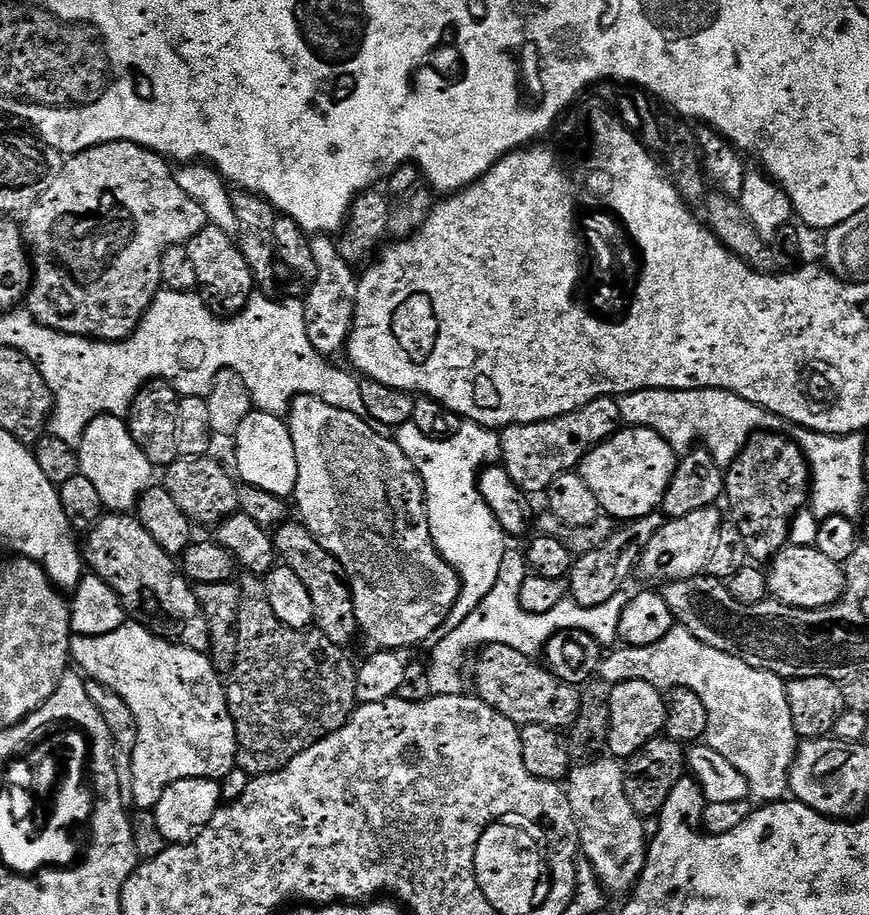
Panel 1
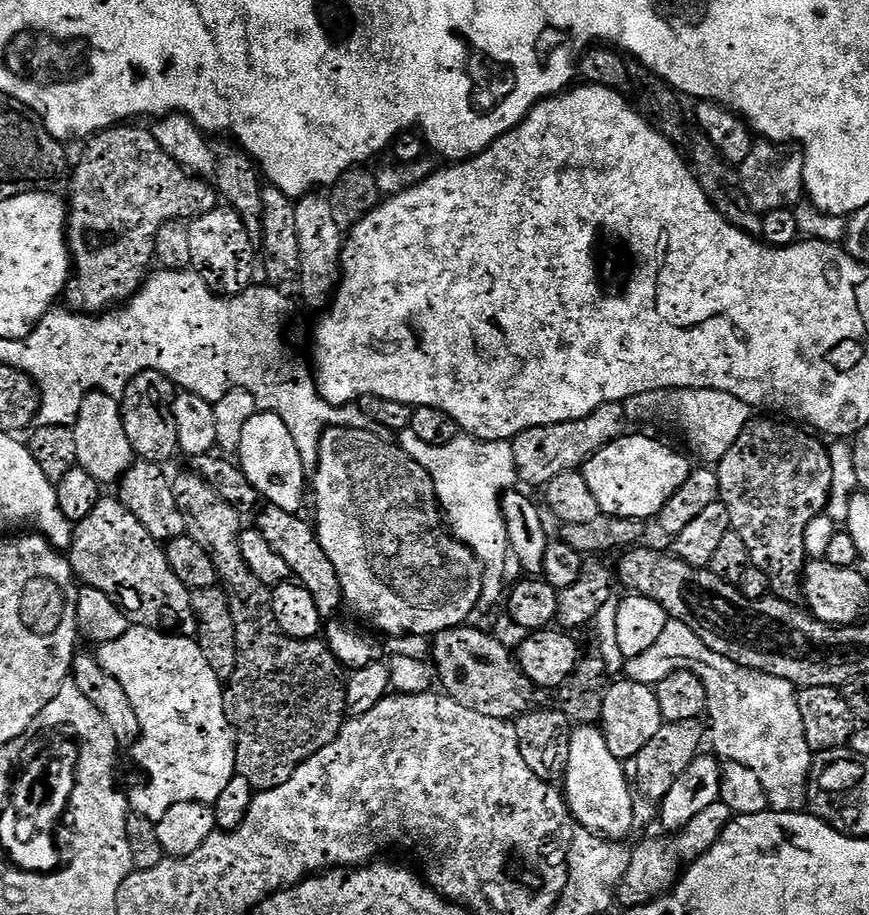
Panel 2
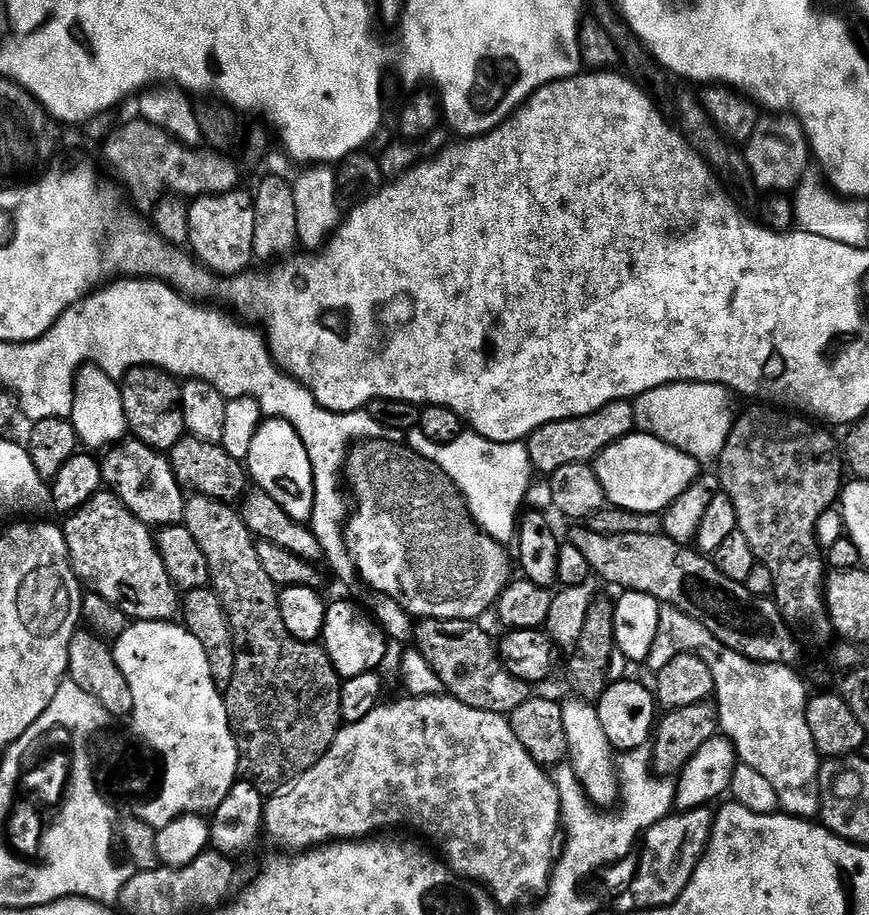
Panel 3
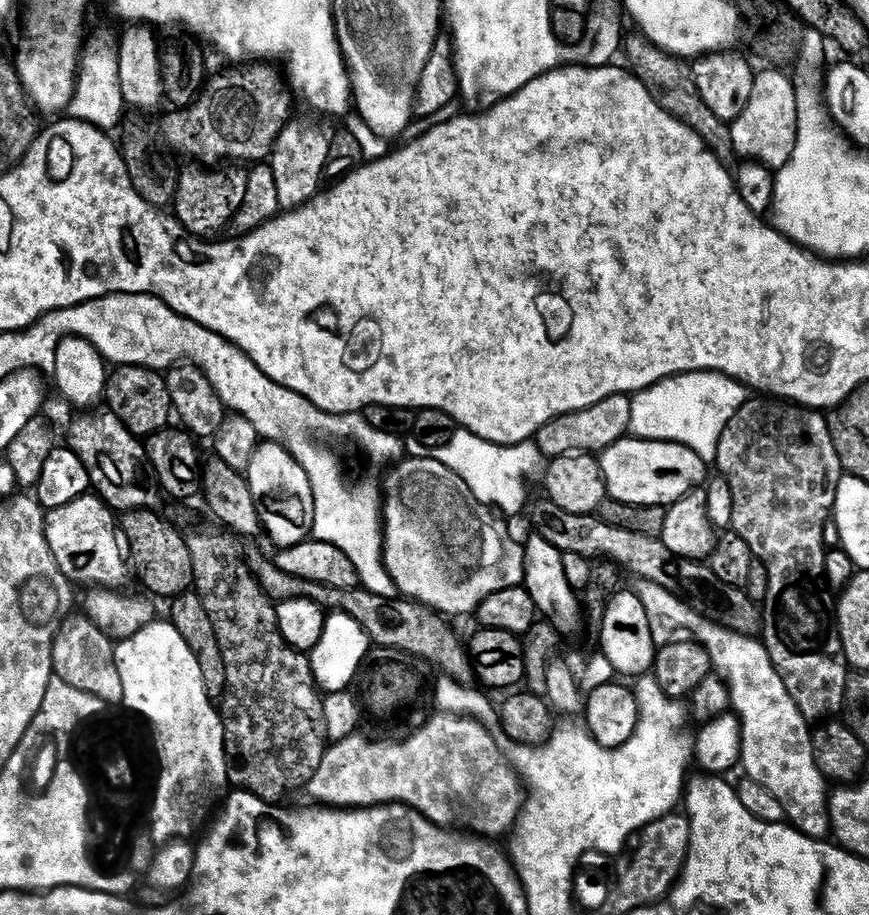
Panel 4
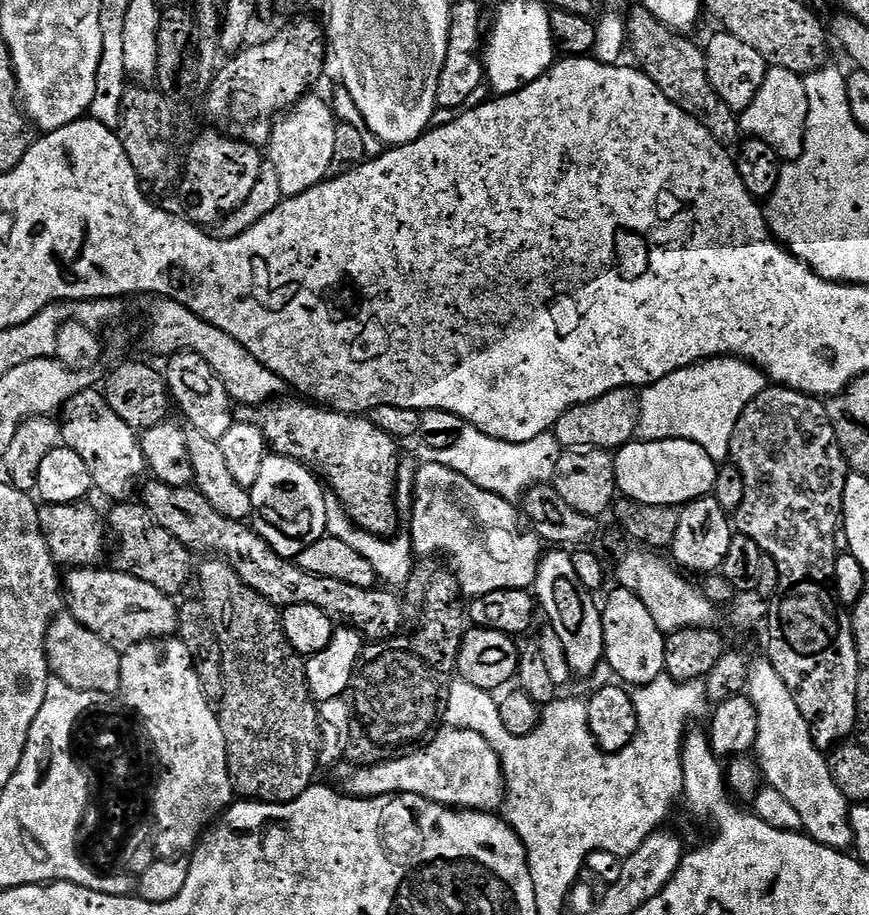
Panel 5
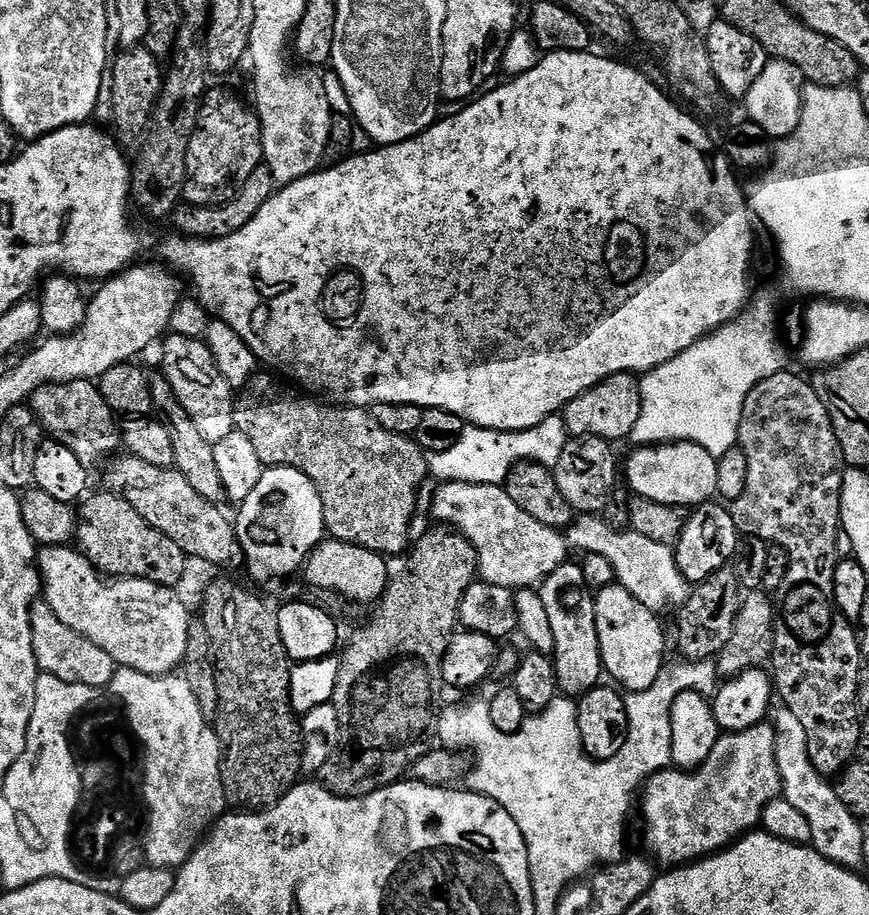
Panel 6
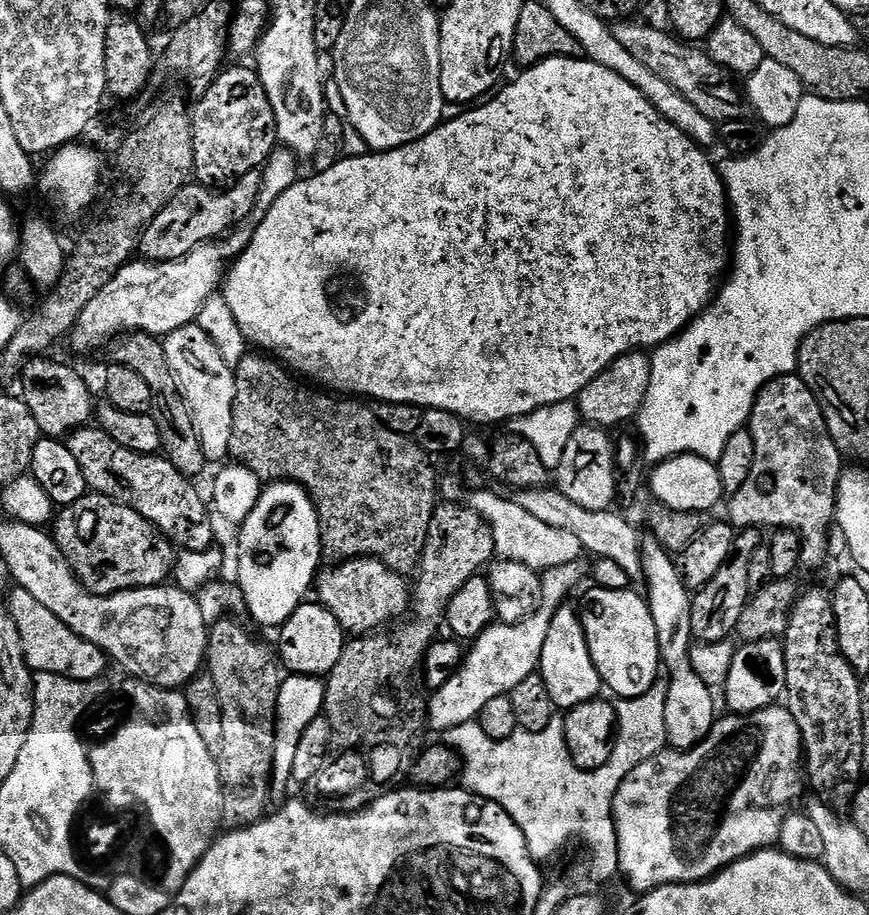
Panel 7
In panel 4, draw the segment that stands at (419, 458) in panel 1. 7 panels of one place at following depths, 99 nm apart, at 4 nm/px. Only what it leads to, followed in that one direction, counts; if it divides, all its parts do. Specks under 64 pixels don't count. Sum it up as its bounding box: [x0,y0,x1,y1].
[430,430,546,516]

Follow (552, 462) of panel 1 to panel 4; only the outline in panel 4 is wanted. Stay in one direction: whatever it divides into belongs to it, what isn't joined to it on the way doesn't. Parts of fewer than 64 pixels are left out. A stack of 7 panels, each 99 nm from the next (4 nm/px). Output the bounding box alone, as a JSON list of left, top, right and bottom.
[534,396,632,458]

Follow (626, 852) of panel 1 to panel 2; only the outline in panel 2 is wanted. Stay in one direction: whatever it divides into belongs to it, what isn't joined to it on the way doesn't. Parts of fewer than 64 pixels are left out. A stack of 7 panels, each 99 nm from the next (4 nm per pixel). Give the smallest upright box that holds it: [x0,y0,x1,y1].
[562,725,635,841]

